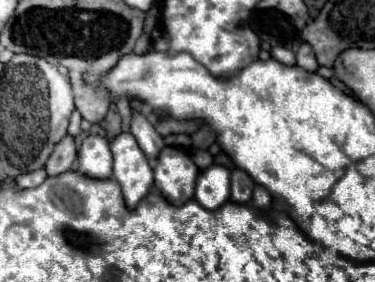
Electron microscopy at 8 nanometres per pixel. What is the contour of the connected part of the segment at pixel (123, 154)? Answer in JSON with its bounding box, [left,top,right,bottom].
[111,133,153,209]

